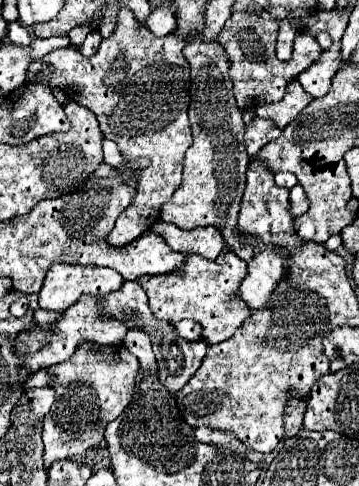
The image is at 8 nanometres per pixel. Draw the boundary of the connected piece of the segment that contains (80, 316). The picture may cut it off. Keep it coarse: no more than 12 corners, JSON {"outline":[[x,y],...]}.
{"outline":[[83,296],[53,328],[19,334],[29,372],[73,356],[85,340],[117,344],[121,320],[101,320],[97,296]]}

